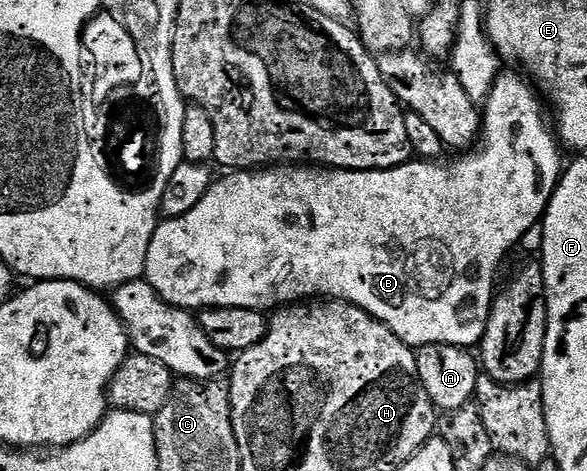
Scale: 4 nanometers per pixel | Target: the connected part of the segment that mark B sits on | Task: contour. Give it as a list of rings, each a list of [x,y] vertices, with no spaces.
[[[506,72],[498,74],[489,98],[483,105],[483,125],[479,145],[454,157],[457,159],[447,163],[446,166],[441,160],[410,160],[404,166],[396,166],[390,170],[334,170],[318,168],[313,164],[282,164],[272,168],[261,168],[256,172],[252,170],[229,172],[224,175],[226,178],[218,177],[210,186],[209,194],[203,196],[203,200],[199,200],[199,204],[195,204],[191,212],[178,218],[165,218],[158,225],[147,248],[144,281],[149,282],[151,288],[155,288],[155,292],[164,302],[190,312],[219,308],[273,312],[290,304],[304,303],[306,300],[349,302],[353,306],[363,308],[373,318],[379,319],[408,346],[420,348],[431,344],[447,344],[462,348],[480,347],[489,313],[493,311],[495,297],[493,285],[497,282],[501,261],[508,256],[509,249],[533,225],[534,229],[544,219],[545,209],[549,206],[553,190],[563,173],[563,161],[561,162],[563,150],[550,119],[548,122],[544,112],[541,111],[542,99],[536,89],[533,91],[529,87],[530,79],[518,74]]]

